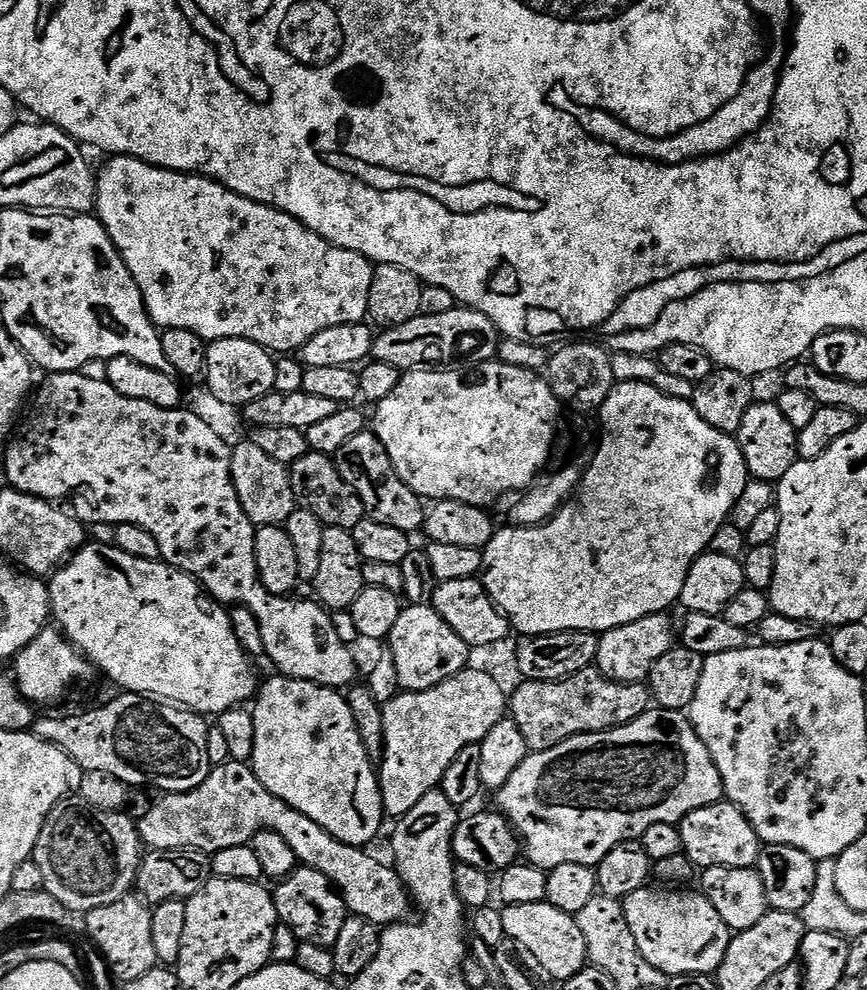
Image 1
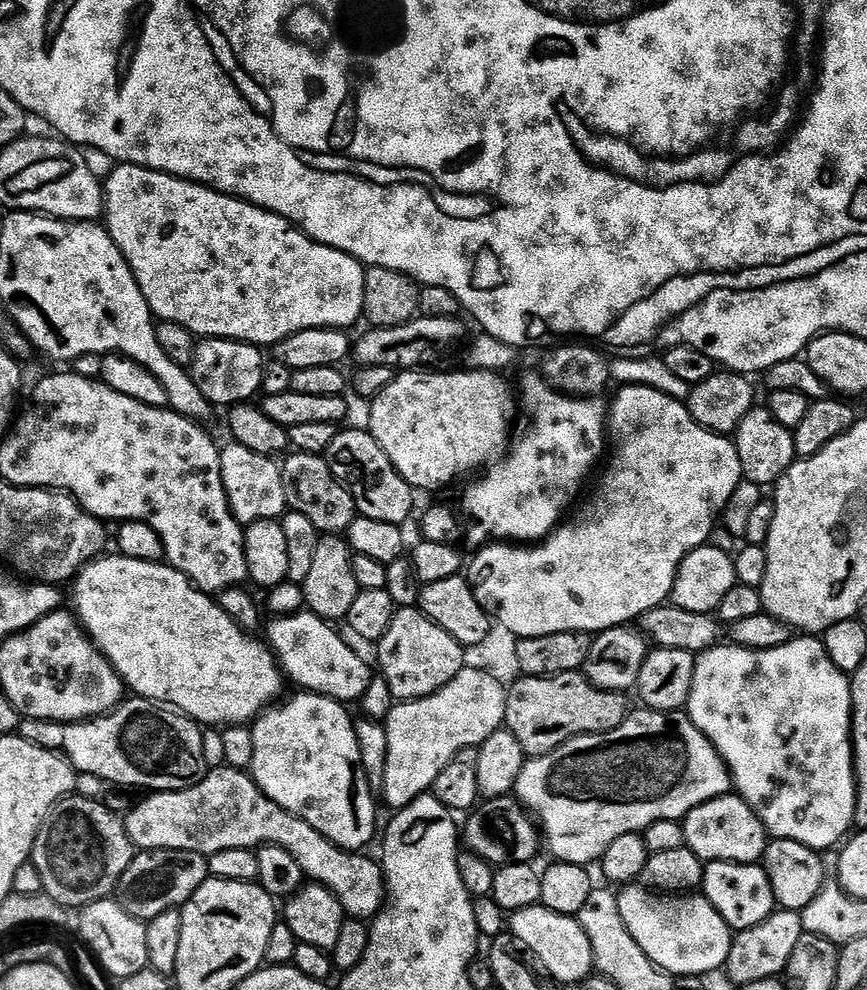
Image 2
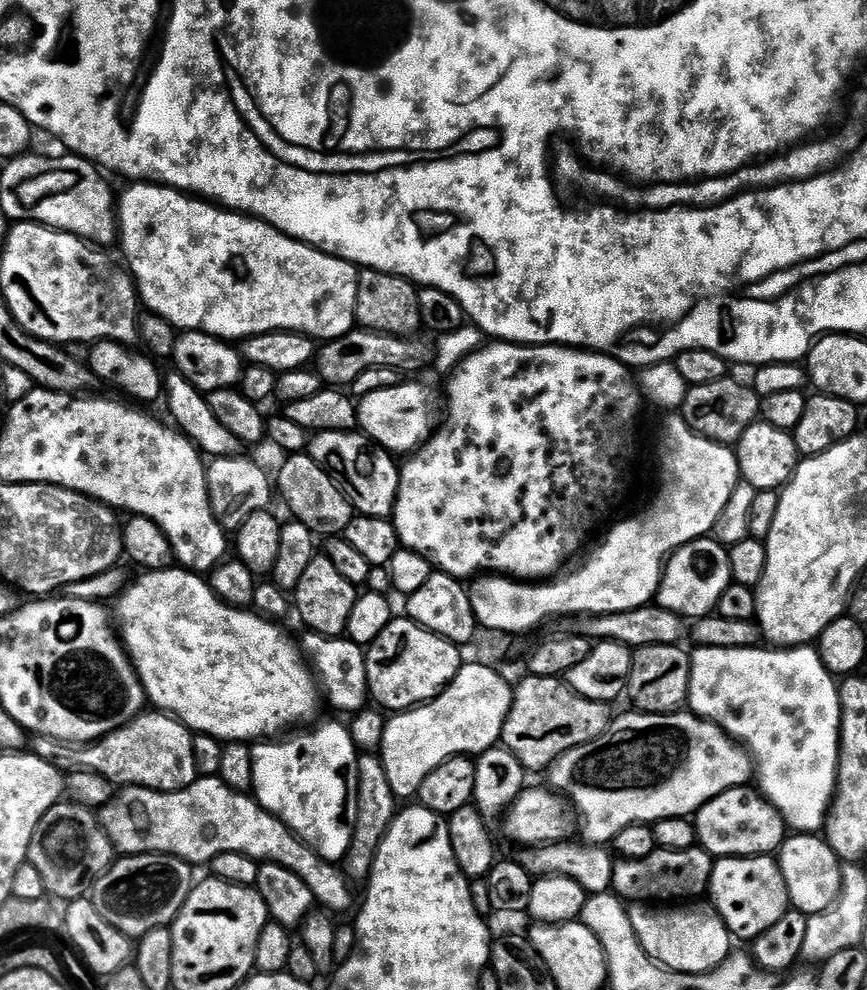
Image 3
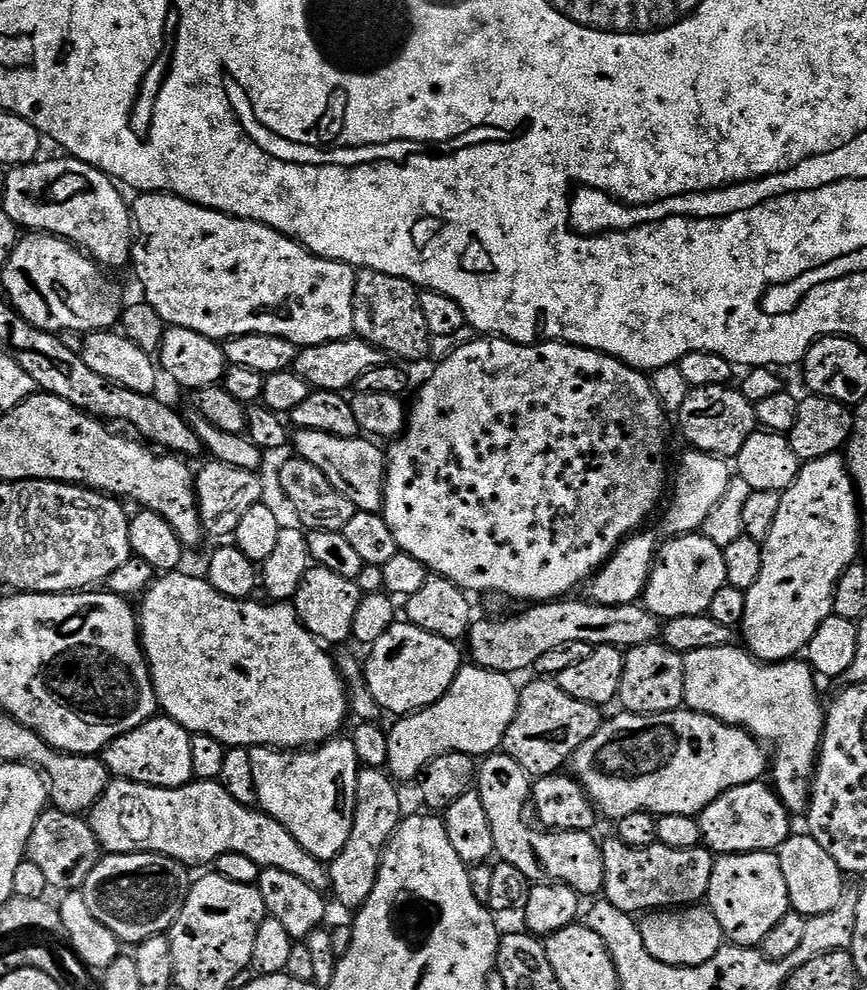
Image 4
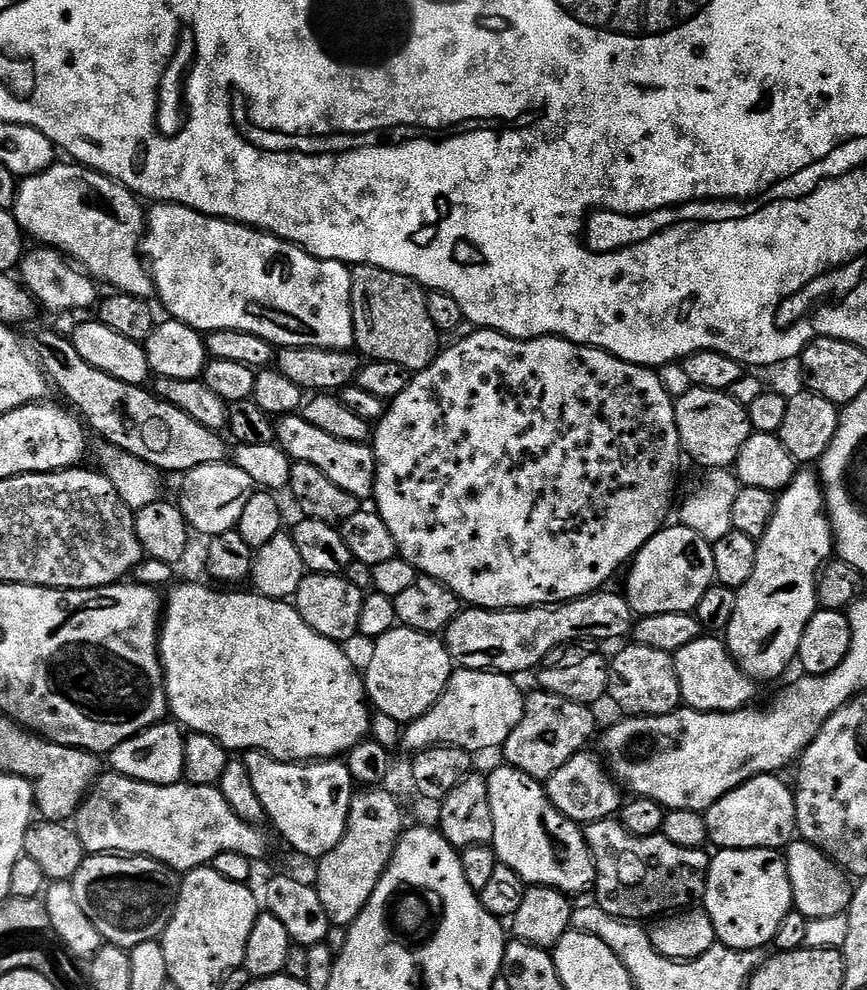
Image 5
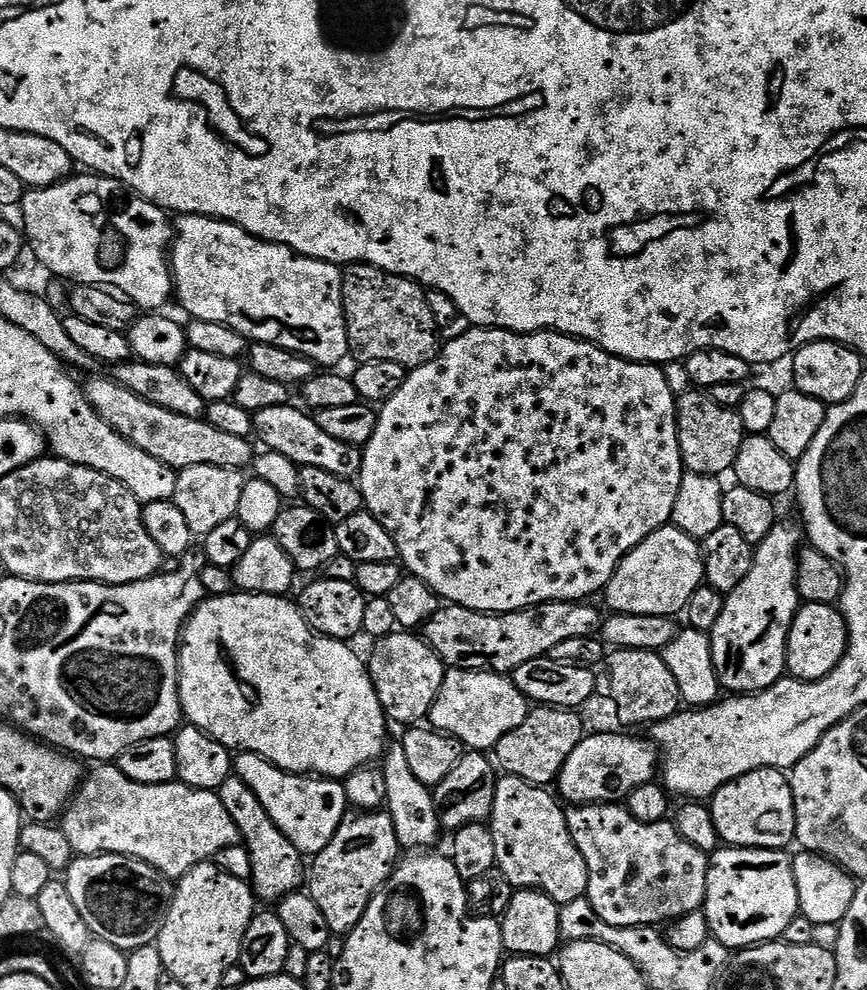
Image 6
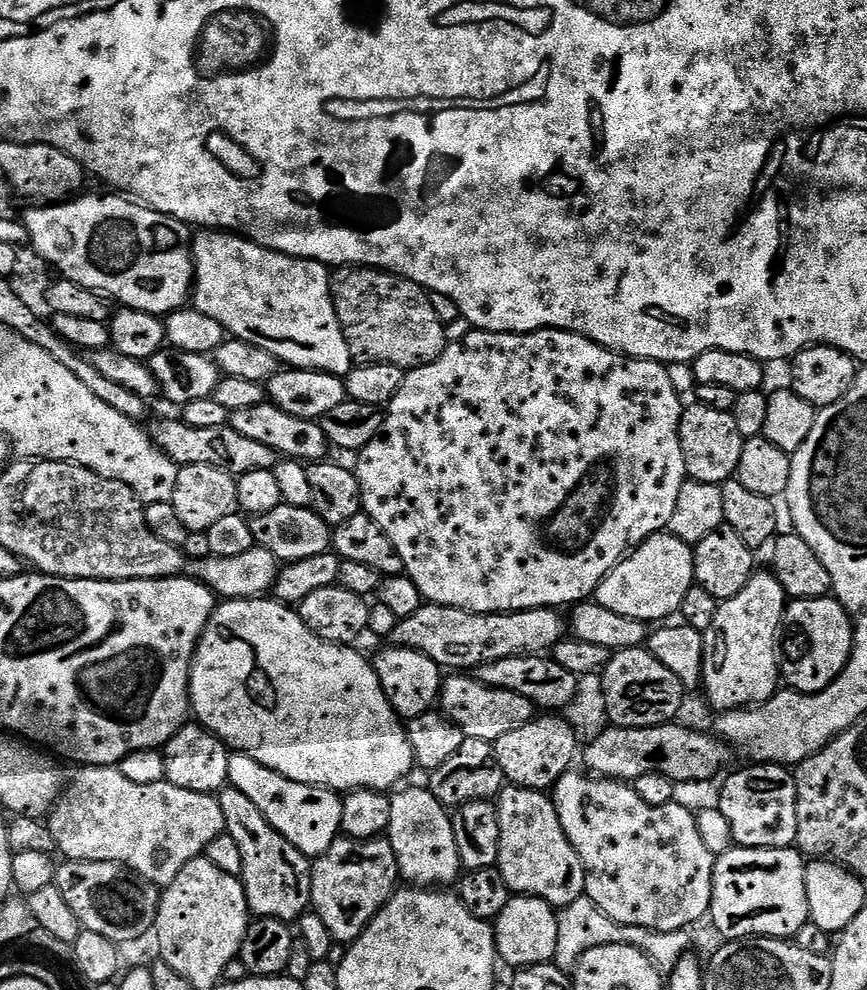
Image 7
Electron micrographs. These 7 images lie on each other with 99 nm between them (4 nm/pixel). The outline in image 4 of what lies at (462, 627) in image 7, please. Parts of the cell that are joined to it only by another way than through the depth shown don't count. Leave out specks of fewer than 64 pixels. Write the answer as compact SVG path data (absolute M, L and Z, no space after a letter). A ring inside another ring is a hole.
M561 598L551 602L536 602L529 607L532 608L529 612L520 612L517 616L506 617L505 620L473 619L466 635L468 652L472 655L471 663L477 668L511 674L518 670L535 669L538 658L542 658L542 654L554 650L554 646L566 646L566 642L582 642L593 646L615 644L617 648L627 650L634 646L653 643L661 635L660 617L648 611L643 603L610 605L594 602L591 604L588 600L572 599Z

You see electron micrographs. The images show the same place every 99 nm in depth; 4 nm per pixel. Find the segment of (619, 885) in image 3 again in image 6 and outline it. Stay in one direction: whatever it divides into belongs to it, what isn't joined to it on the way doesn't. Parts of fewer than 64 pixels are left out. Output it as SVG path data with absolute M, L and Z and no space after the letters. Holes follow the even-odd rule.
M581 804L569 807L566 815L568 817L570 834L574 838L574 842L578 846L578 850L588 867L588 891L586 899L594 906L594 910L598 914L598 918L602 918L602 922L610 922L610 926L661 926L660 924L664 926L669 922L680 920L692 912L698 912L703 909L704 899L706 898L709 857L702 850L690 846L690 842L686 842L686 838L682 838L682 834L676 829L675 823L668 820L654 822L653 824L638 822L638 818L630 815L627 807L620 804Z

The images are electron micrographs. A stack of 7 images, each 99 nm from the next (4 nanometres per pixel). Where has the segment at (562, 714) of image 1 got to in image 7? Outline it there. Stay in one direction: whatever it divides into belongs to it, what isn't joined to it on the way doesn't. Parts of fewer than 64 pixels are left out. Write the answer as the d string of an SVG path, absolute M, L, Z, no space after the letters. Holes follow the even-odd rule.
M540 714L537 715L533 720L529 722L526 726L518 726L518 730L510 730L510 734L502 734L502 738L498 738L494 742L494 747L496 750L496 766L502 770L502 774L504 775L505 781L509 785L518 787L518 788L535 788L537 790L548 790L551 789L557 782L558 778L562 776L562 774L568 772L572 767L572 759L577 759L578 756L578 748L576 752L576 744L578 744L578 737L576 735L575 730L568 724L565 717L560 714Z

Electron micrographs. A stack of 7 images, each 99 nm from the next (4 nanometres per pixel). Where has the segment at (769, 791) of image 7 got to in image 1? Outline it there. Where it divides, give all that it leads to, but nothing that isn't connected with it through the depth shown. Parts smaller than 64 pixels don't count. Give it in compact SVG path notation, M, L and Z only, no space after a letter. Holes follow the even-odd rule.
M721 802L702 806L686 814L679 825L682 834L683 855L692 861L697 869L726 866L727 868L755 868L762 841L760 835L750 826L746 814L736 804Z

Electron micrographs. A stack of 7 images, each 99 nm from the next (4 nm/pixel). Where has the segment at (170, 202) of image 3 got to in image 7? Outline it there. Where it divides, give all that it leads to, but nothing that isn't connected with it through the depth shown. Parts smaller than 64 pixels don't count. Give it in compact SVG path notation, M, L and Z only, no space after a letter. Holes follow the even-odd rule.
M204 230L199 235L200 237L197 240L195 237L190 244L194 261L194 287L190 300L199 312L214 318L214 322L221 324L229 337L254 342L254 346L263 346L265 350L270 350L270 354L274 354L280 359L281 365L289 368L309 368L315 372L329 372L341 378L348 375L349 370L354 366L354 361L350 354L350 346L346 346L346 338L340 329L338 314L334 310L332 277L329 265L320 264L317 260L299 260L297 256L287 256L281 252L275 252L262 247L260 244L255 244L254 241L245 238L243 235L233 234L227 230Z

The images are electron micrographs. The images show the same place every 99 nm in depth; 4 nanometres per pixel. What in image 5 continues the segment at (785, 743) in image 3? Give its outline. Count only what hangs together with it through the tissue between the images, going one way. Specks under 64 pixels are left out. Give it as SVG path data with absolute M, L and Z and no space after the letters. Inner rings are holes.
M701 634L688 646L682 646L672 661L678 674L681 701L689 708L700 712L736 712L753 703L757 685L751 676L746 675L728 653L723 639L715 640L715 635Z

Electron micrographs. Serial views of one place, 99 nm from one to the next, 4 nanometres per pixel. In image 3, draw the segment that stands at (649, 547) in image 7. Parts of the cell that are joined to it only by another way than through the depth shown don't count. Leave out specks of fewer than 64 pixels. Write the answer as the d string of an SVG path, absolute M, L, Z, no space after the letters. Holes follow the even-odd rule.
M715 538L695 540L668 557L655 603L683 616L685 621L695 622L716 612L716 603L718 598L722 598L722 590L733 583L728 548Z

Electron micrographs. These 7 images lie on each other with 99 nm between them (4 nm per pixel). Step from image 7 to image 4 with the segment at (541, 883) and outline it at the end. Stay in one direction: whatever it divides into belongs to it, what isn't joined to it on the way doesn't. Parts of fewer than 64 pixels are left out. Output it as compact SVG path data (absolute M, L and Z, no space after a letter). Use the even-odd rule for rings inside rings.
M489 754L479 761L478 791L482 806L486 806L486 818L490 818L490 830L494 830L495 855L503 863L514 866L514 870L522 870L529 882L564 884L581 897L599 897L604 891L603 847L598 840L596 844L591 831L561 832L533 823L530 819L532 786L528 771L507 754Z

